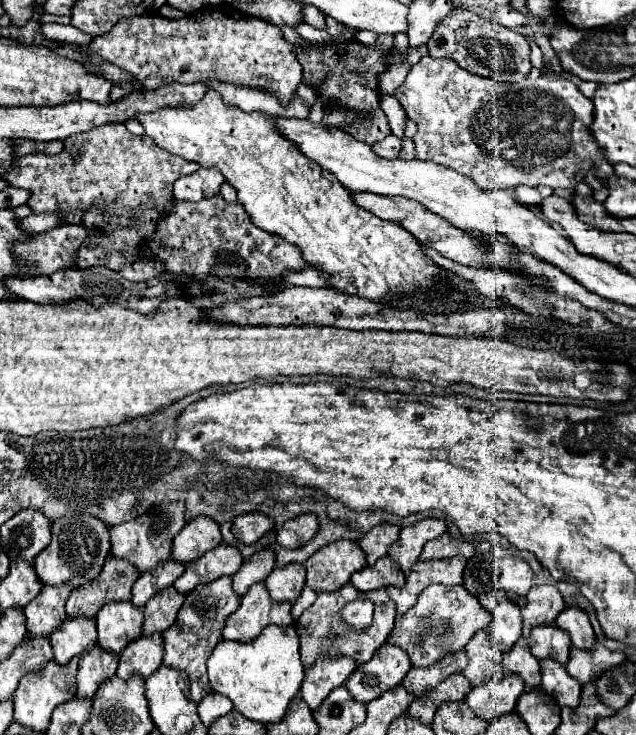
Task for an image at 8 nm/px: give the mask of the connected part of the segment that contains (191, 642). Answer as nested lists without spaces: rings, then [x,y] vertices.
[[[223,576],[205,586],[197,586],[191,594],[185,596],[177,622],[169,630],[163,632],[163,640],[165,640],[163,664],[187,672],[187,676],[191,680],[191,698],[195,702],[199,702],[203,696],[213,692],[209,678],[207,678],[205,664],[207,664],[207,658],[211,656],[211,650],[221,640],[221,630],[225,626],[225,618],[229,614],[233,614],[233,610],[239,608],[239,602],[241,602],[241,598],[231,590],[229,576]]]

